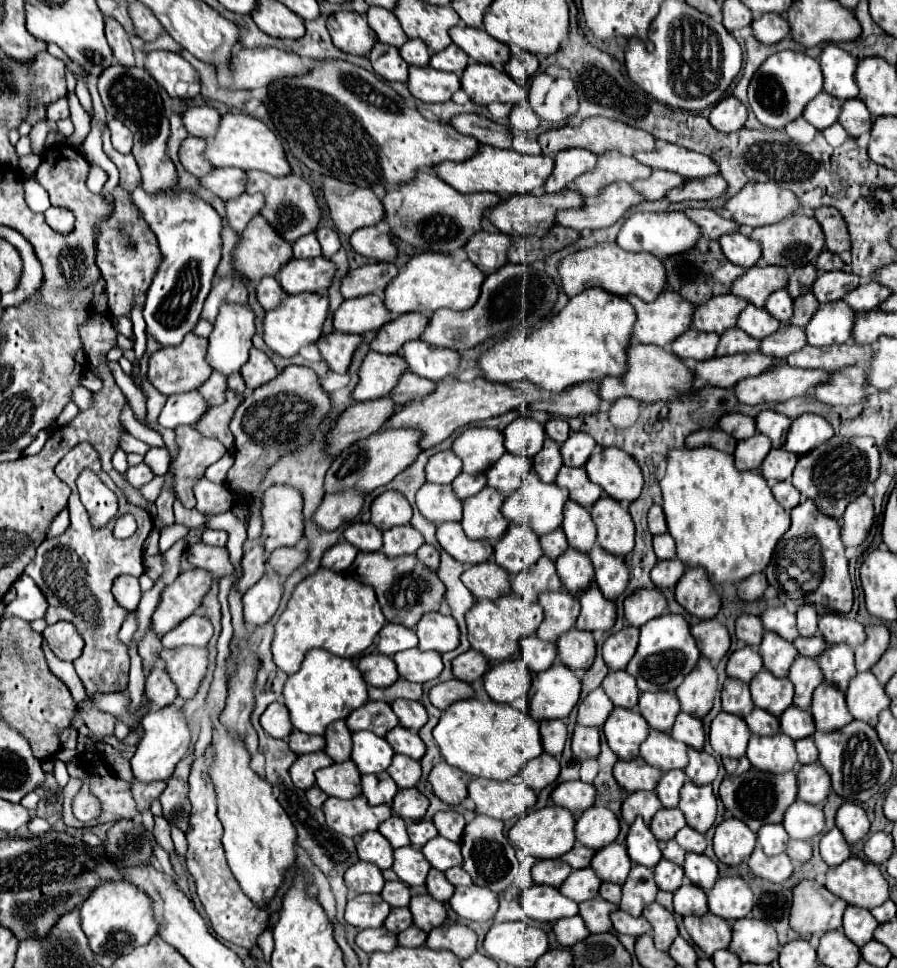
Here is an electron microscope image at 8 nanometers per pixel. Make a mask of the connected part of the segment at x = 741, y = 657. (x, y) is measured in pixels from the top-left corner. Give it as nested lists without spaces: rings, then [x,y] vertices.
[[[751,647],[733,651],[727,661],[727,675],[741,681],[751,681],[761,669],[763,669],[763,661],[759,653]]]

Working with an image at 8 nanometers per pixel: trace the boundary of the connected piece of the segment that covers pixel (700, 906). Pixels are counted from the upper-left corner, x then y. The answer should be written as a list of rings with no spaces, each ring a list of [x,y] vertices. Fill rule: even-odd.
[[[685,881],[673,897],[673,905],[675,905],[675,913],[679,915],[705,915],[709,911],[707,907],[707,895],[703,889],[699,889],[697,885],[693,885],[691,881]]]

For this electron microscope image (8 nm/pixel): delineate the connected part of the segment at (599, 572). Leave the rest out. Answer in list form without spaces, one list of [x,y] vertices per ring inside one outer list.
[[[595,545],[589,553],[593,567],[595,567],[595,581],[603,595],[611,601],[615,601],[627,587],[629,581],[629,569],[621,557],[615,557],[607,553],[603,547]]]

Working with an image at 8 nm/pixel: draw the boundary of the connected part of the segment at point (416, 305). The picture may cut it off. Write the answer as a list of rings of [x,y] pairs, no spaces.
[[[421,253],[407,261],[407,265],[399,271],[399,275],[385,289],[385,305],[393,315],[405,313],[427,313],[433,315],[437,309],[453,309],[465,311],[477,303],[481,293],[481,285],[485,281],[485,273],[479,271],[469,259],[457,261],[451,255],[443,253]]]

